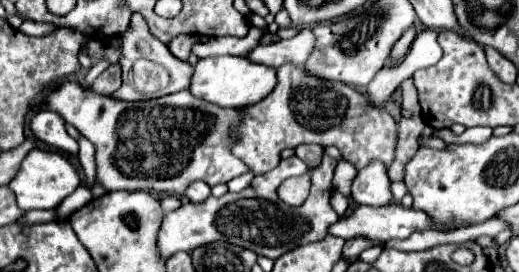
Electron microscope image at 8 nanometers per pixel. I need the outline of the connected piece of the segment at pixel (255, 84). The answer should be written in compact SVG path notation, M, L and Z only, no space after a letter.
M216 56L216 58L202 58L196 62L188 90L192 96L202 98L210 104L216 104L222 108L242 108L270 94L274 84L276 84L274 68L248 62L242 56Z

